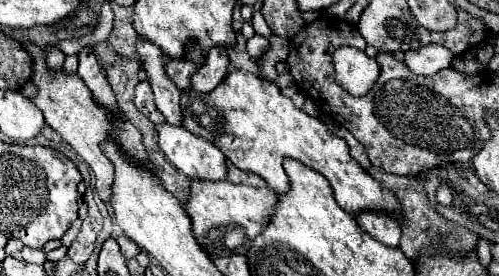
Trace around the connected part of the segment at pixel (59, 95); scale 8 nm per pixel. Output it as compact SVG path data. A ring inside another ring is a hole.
M25 43L23 47L33 55L33 81L39 87L39 93L31 101L43 111L47 125L51 125L93 169L95 181L97 181L95 183L97 191L103 201L109 201L111 183L113 183L113 167L111 167L109 159L103 155L103 151L99 149L99 143L107 137L115 137L121 143L121 147L127 151L127 155L131 155L133 159L137 159L141 163L147 163L147 155L143 153L143 143L141 143L139 131L129 121L115 119L105 109L99 109L99 105L91 99L91 93L87 91L85 83L79 79L79 75L65 75L63 71L59 71L59 73L47 71L45 57L41 55L41 47L37 47L33 43Z

